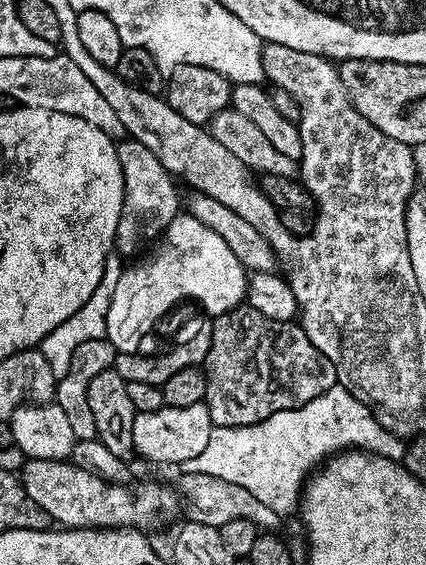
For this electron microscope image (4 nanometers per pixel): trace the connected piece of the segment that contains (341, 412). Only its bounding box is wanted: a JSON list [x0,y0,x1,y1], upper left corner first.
[194,386,382,518]

